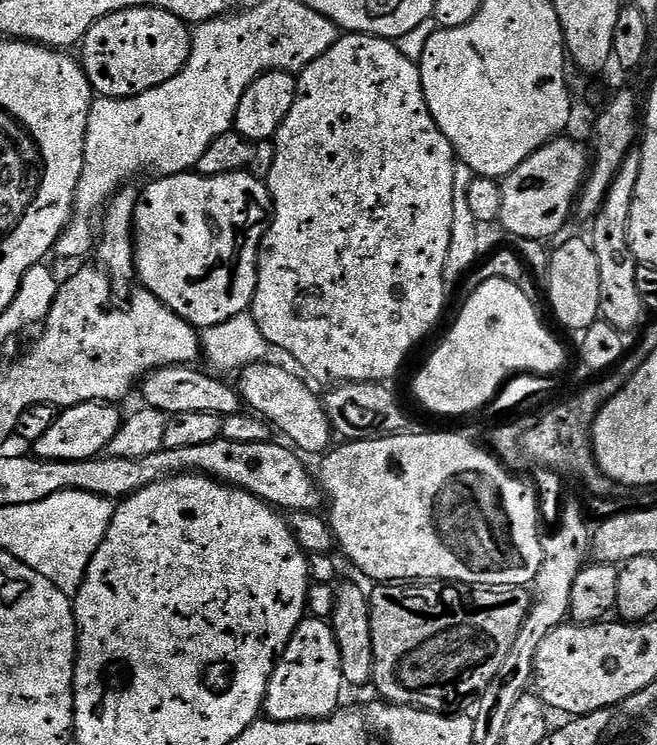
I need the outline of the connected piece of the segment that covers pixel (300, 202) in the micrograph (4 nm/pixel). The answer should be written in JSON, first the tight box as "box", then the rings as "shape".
{"box":[250,35,458,384],"shape":[[[341,35],[326,54],[300,69],[294,106],[290,106],[290,114],[286,114],[282,126],[278,126],[274,143],[274,166],[266,181],[272,196],[272,210],[264,243],[260,245],[258,286],[250,314],[267,344],[273,349],[281,348],[316,380],[346,384],[388,382],[403,366],[408,351],[439,322],[444,312],[444,271],[446,254],[450,254],[450,226],[454,222],[454,170],[458,157],[426,106],[417,61],[406,58],[393,41],[380,36]]]}

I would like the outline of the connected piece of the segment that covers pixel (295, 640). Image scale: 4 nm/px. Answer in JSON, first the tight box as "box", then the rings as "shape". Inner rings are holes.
{"box":[263,618,346,722],"shape":[[[306,618],[294,630],[286,650],[276,663],[264,699],[263,715],[278,722],[324,720],[341,707],[340,695],[346,691],[342,674],[342,654],[328,620]]]}

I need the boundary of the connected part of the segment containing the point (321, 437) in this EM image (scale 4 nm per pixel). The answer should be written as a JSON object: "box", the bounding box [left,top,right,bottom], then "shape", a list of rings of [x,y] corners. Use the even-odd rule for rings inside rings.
{"box":[238,363,334,455],"shape":[[[268,363],[249,364],[239,373],[238,391],[241,401],[255,415],[269,421],[273,429],[279,435],[281,432],[285,436],[281,437],[303,455],[323,455],[333,443],[334,431],[321,397],[318,394],[316,396],[290,369],[283,368],[280,364]]]}

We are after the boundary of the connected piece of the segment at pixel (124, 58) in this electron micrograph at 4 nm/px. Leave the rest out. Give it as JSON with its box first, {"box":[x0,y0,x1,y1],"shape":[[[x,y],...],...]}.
{"box":[82,8,192,100],"shape":[[[131,8],[118,10],[98,21],[84,36],[83,48],[82,67],[86,78],[92,83],[93,93],[121,100],[154,90],[154,86],[162,86],[162,82],[181,72],[192,53],[192,32],[183,20],[161,8]]]}

